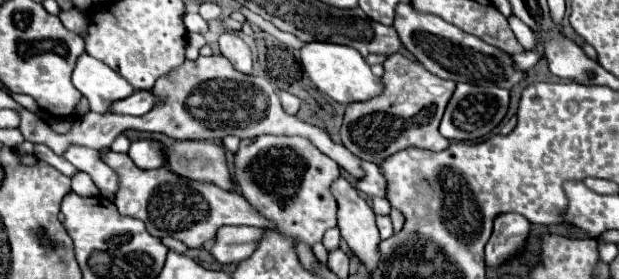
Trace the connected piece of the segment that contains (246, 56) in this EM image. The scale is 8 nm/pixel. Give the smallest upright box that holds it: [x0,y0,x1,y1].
[218,33,252,73]

